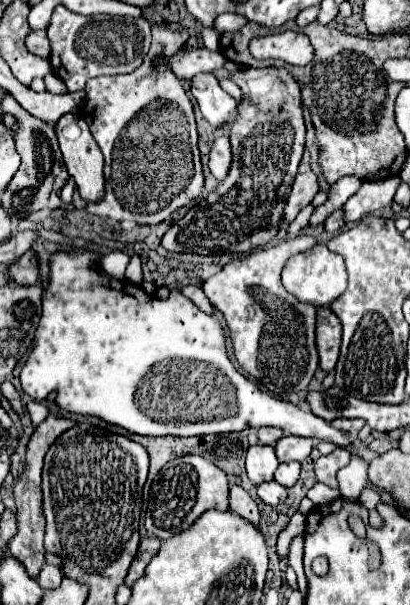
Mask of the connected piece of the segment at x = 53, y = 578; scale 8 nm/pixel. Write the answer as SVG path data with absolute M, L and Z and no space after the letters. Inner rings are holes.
M44 565L44 569L38 575L38 585L42 589L56 589L60 585L62 577L64 577L64 573L62 573L60 567L56 567L56 565Z

